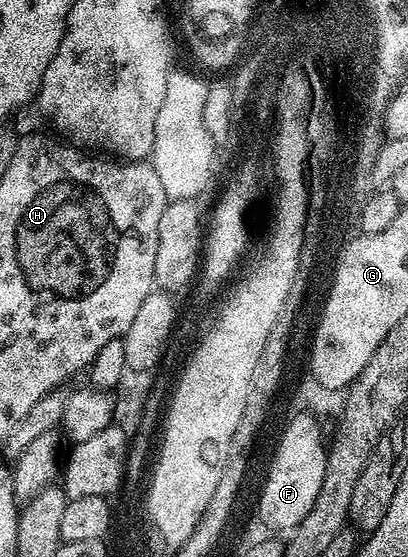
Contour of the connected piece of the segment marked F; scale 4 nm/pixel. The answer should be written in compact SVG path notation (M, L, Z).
M297 417L285 433L261 503L261 515L275 533L295 529L296 522L313 509L326 474L326 455L327 449L319 449L315 423L309 417Z

